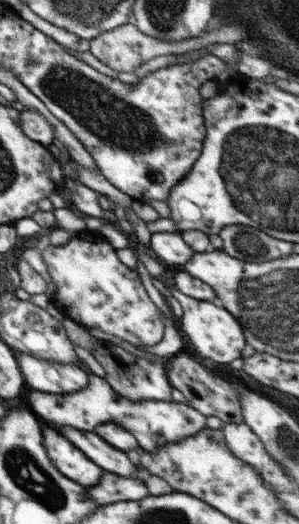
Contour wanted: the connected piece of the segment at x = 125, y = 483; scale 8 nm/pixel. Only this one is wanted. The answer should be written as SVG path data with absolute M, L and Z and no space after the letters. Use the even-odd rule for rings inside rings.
M108 472L96 486L85 487L85 491L96 504L135 501L150 495L144 482L136 478L120 478Z

